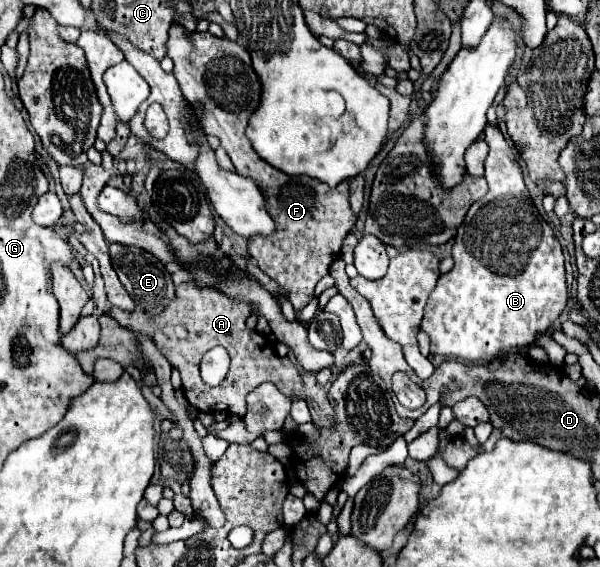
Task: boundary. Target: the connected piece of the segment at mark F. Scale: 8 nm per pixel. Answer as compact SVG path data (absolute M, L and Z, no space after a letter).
M173 25L169 31L167 55L175 63L173 75L187 101L193 105L203 103L201 125L205 133L217 135L237 173L251 177L265 195L267 211L275 221L275 233L271 237L249 237L247 253L257 261L261 271L289 289L289 301L295 307L295 313L299 313L315 297L313 291L317 281L329 271L333 257L341 251L345 235L357 221L349 207L349 181L329 187L319 179L291 177L271 167L255 153L245 137L245 127L259 103L261 85L243 45L227 37L213 37L209 31L193 33L193 41L189 41L185 31L179 25Z

